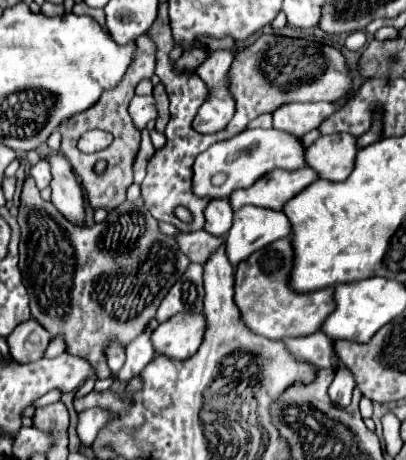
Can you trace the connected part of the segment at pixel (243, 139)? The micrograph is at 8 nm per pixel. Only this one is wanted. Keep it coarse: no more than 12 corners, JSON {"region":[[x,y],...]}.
{"region":[[244,130],[194,162],[194,194],[224,198],[306,168],[288,132]]}

